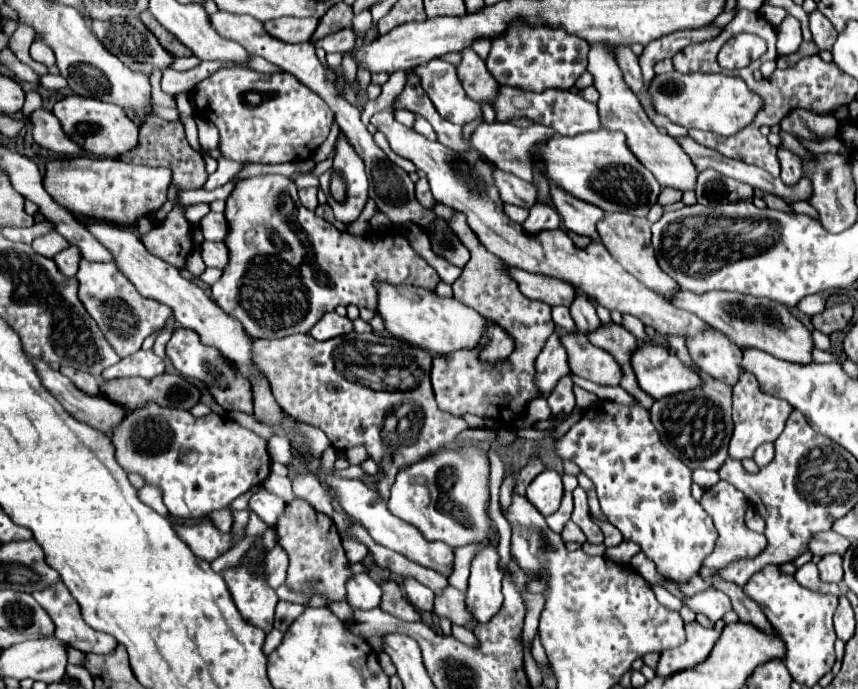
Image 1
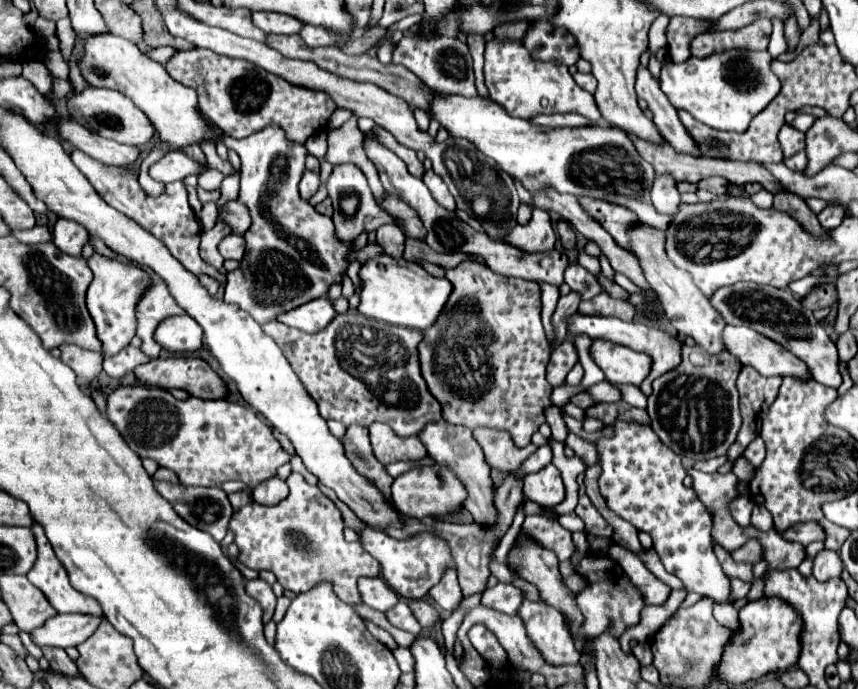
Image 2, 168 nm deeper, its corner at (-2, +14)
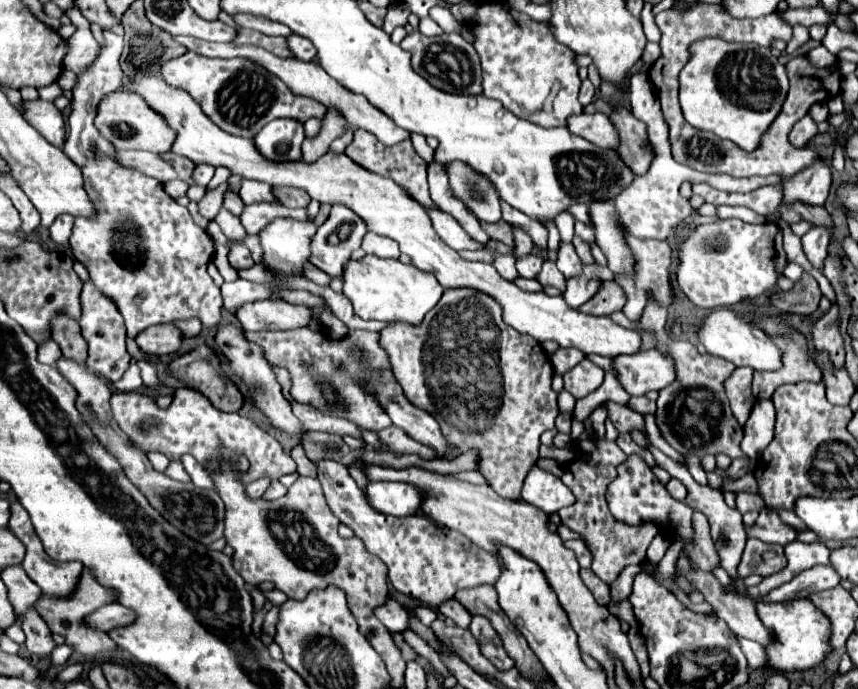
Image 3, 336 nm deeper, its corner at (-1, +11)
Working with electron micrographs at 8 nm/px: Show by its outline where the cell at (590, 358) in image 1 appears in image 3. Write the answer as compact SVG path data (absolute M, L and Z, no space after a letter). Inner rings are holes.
M659 350L617 356L613 364L619 372L621 386L631 396L645 396L649 390L661 390L677 376L675 360L671 354L663 354Z

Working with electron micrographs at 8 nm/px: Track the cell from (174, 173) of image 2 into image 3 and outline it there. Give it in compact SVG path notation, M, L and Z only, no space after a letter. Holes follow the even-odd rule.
M197 164L197 168L195 168L195 182L199 186L207 186L209 180L213 178L213 174L215 174L215 166L211 166L211 164Z

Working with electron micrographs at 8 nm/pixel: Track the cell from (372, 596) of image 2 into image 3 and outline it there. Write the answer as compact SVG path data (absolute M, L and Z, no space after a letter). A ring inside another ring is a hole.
M391 596L387 598L387 604L383 604L383 608L375 610L375 616L379 616L379 620L393 634L403 634L405 630L409 630L409 614L407 614L407 610L397 600L393 600Z

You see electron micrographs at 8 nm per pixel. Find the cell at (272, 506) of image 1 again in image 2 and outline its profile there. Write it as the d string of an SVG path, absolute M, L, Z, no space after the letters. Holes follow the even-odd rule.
M274 475L266 481L262 481L258 487L254 487L254 493L252 493L252 499L260 505L276 505L280 503L284 497L288 495L288 487L286 483Z

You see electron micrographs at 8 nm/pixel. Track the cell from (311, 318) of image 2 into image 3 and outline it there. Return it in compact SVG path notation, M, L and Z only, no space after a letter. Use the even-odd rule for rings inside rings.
M257 300L243 304L235 310L235 316L245 332L301 328L311 320L311 312L305 306L293 306L281 300Z

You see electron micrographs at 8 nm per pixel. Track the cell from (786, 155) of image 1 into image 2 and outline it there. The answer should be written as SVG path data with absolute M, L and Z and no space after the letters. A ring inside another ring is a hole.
M788 123L780 129L778 139L780 139L780 145L782 145L782 151L784 151L786 159L790 159L792 155L796 155L798 151L804 149L804 133L790 127Z

